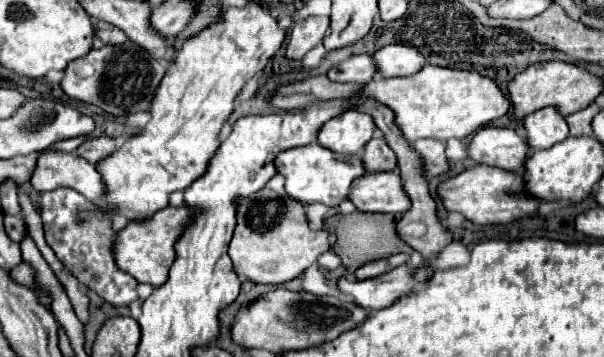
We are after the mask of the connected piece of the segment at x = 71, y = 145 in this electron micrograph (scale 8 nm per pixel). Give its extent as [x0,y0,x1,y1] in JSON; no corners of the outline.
[51,138,85,152]

